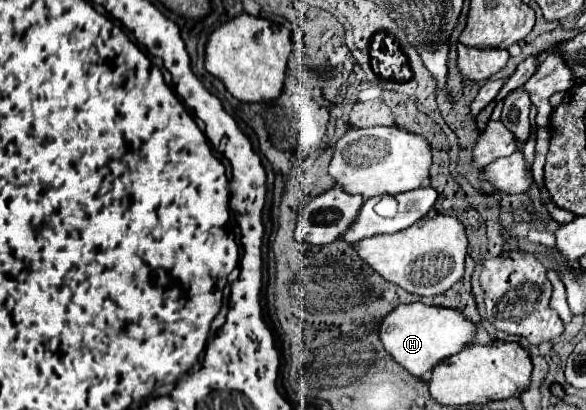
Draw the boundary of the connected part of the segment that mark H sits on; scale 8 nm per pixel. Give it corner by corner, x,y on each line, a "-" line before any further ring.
411,303
411,305
399,305
383,319
381,341
399,365
403,365
415,377
429,381
431,371
437,363
449,359
451,355
459,353
461,347
469,347
473,343
475,331
477,325
469,317
465,317
461,309

